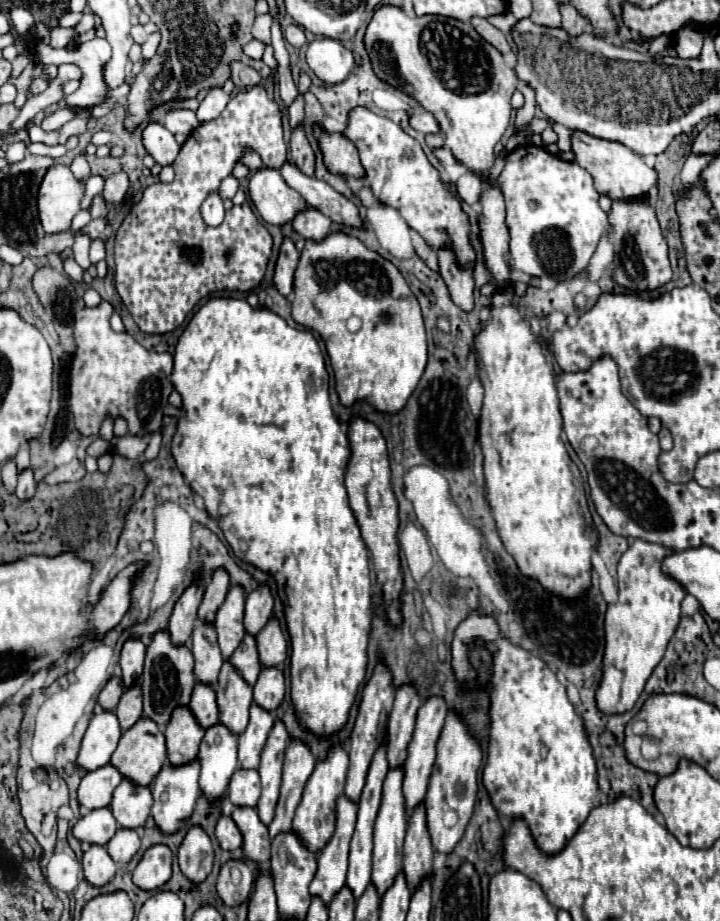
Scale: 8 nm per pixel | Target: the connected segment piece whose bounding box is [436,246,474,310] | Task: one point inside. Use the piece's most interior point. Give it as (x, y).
(459, 281)

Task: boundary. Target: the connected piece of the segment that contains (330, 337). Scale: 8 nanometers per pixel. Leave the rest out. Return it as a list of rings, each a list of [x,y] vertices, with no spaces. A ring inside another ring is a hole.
[[[344,232],[328,234],[318,244],[308,240],[300,254],[294,276],[292,318],[300,326],[318,332],[324,340],[342,406],[350,408],[354,402],[368,402],[378,412],[386,414],[396,414],[406,406],[408,398],[416,390],[420,376],[424,374],[428,350],[420,304],[392,262],[380,258],[358,238],[352,238]]]

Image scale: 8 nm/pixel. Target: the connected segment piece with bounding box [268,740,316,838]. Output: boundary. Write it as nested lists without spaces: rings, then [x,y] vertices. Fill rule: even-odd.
[[[290,740],[288,752],[284,758],[284,770],[282,770],[282,788],[280,788],[280,800],[276,806],[276,814],[272,824],[268,826],[270,838],[276,838],[282,832],[292,830],[292,818],[294,812],[302,800],[304,786],[308,778],[314,772],[314,758],[310,754],[310,748],[300,740]]]

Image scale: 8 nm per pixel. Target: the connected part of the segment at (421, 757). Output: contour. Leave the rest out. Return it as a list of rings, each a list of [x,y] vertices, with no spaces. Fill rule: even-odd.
[[[430,698],[422,704],[418,716],[416,716],[416,732],[412,738],[412,748],[408,748],[408,764],[404,764],[404,782],[402,782],[402,792],[404,792],[404,800],[406,800],[406,814],[410,816],[414,812],[414,808],[418,808],[424,798],[426,798],[426,790],[428,790],[428,782],[430,782],[430,774],[434,768],[434,760],[436,760],[436,742],[440,738],[442,726],[444,726],[444,718],[448,714],[446,702],[442,698]]]

